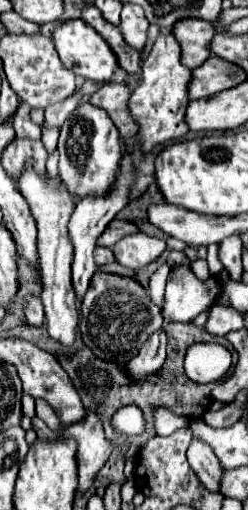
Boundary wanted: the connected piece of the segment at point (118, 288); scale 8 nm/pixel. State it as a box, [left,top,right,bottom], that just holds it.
[80,272,162,364]

